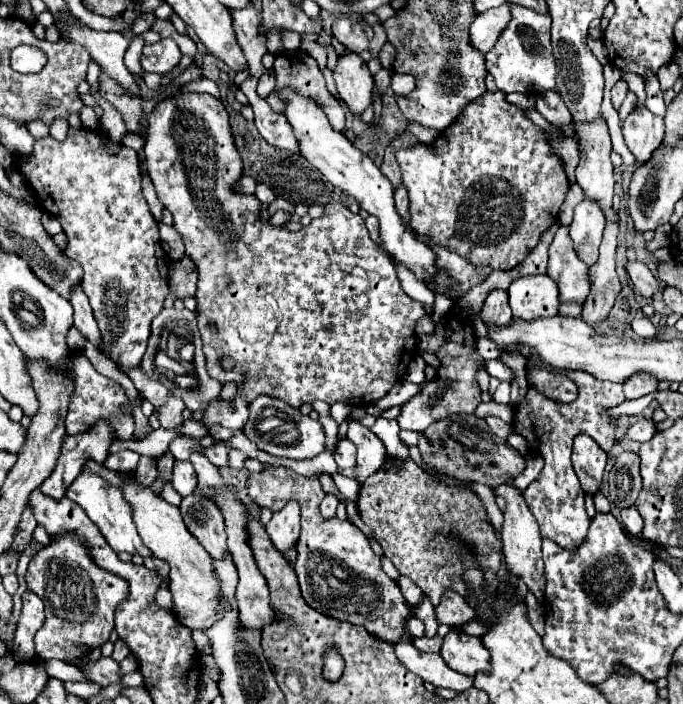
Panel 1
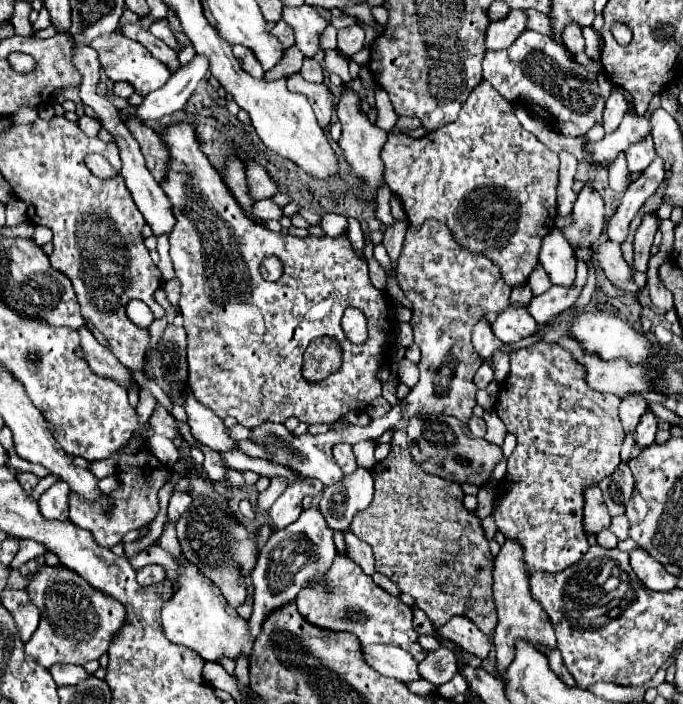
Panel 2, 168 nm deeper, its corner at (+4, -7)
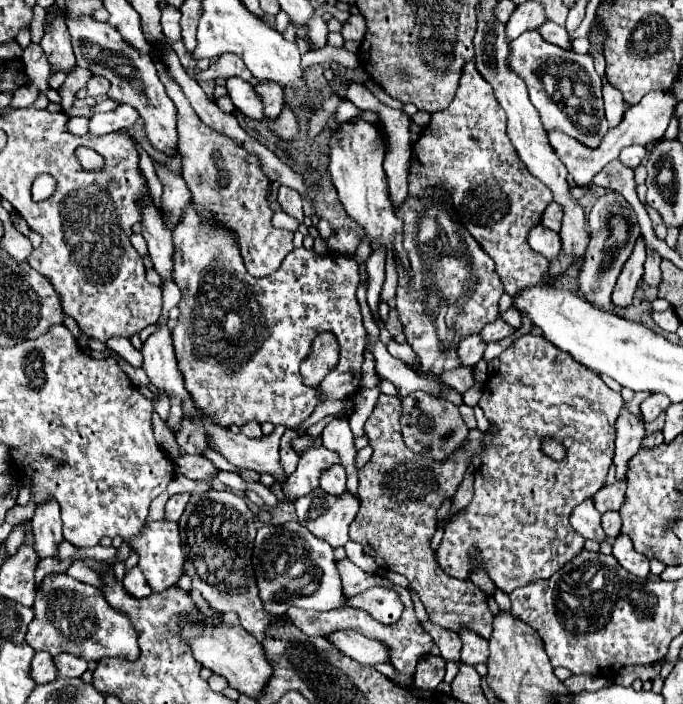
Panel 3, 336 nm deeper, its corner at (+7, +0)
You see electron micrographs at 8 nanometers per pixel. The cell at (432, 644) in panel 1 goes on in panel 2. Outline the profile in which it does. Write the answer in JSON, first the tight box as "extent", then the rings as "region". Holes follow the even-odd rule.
{"extent":[419,644,457,686],"region":[[[441,644],[437,650],[429,652],[425,660],[419,664],[419,674],[435,686],[449,682],[457,674],[455,654]]]}

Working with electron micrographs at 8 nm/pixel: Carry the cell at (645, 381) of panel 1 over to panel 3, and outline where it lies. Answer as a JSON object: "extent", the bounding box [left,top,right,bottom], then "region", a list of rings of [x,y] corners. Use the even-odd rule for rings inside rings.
{"extent":[614,413,646,481],"region":[[[620,413],[616,421],[616,451],[614,451],[616,481],[624,481],[628,461],[640,451],[644,435],[646,435],[644,425],[640,421],[634,421],[634,417],[626,417],[626,413]]]}

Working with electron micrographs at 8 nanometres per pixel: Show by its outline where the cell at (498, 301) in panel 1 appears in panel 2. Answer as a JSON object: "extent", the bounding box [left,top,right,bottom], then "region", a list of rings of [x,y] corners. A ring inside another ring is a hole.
{"extent":[473,318,503,358],"region":[[[485,318],[473,326],[473,348],[481,358],[491,358],[491,354],[501,346],[503,342],[493,334],[493,328]]]}

